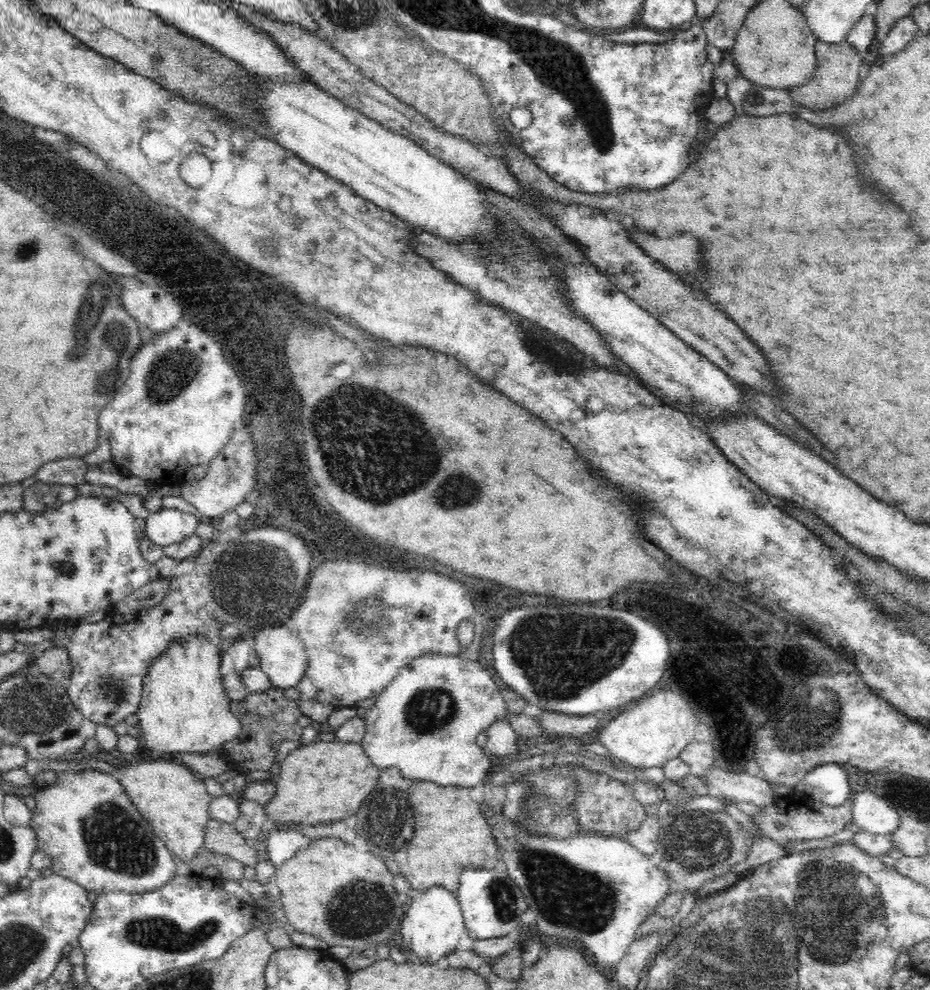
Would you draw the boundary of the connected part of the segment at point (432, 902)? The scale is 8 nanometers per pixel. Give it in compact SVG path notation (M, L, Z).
M443 887L430 888L410 900L404 907L404 913L400 927L405 950L418 957L427 957L429 964L456 951L458 940L466 932L456 893Z

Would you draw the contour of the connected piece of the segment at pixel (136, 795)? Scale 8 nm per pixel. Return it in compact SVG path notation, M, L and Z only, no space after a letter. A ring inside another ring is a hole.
M150 758L149 761L128 765L119 781L124 787L128 798L132 801L132 804L152 825L156 835L164 841L164 844L173 852L173 855L184 861L192 860L198 854L197 850L205 844L203 830L210 819L208 807L213 799L213 796L208 793L206 785L204 785L203 778L195 774L184 764L163 761L160 758Z

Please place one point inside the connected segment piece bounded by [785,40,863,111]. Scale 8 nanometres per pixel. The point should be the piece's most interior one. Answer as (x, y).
(837, 76)

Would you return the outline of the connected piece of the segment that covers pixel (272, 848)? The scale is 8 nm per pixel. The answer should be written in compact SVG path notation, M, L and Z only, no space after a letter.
M294 828L266 829L264 837L267 841L269 860L275 867L279 867L286 860L293 858L300 848L306 848L311 842L311 838Z

